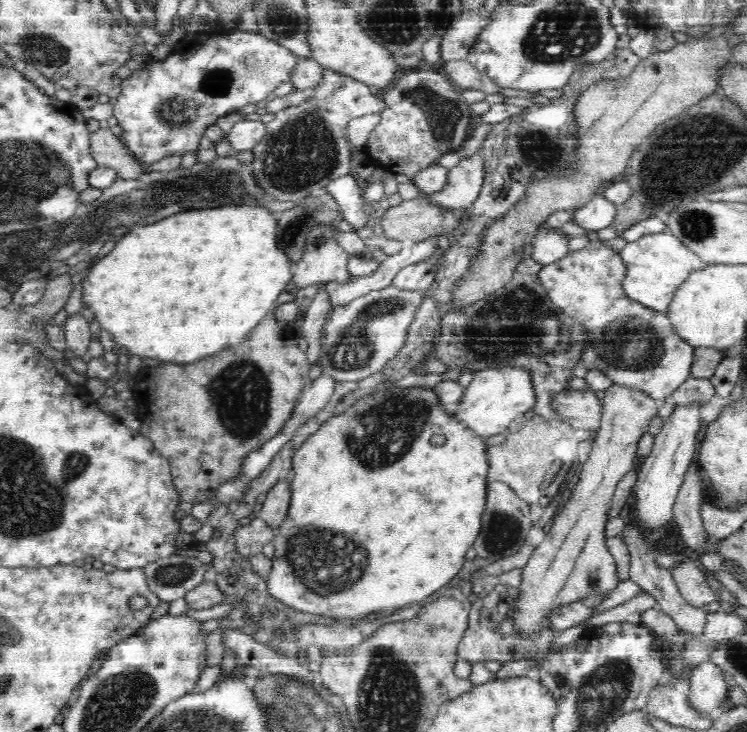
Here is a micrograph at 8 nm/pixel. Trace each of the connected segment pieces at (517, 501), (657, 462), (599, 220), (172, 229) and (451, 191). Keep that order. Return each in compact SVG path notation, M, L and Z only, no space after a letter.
M502 482L488 485L486 512L484 512L482 528L472 548L481 564L498 562L503 558L514 556L520 548L526 546L528 531L535 519L531 516L531 507L512 488Z
M686 402L676 404L670 416L663 418L660 434L654 436L652 451L646 458L642 470L638 472L638 480L634 487L636 495L636 518L643 522L646 529L660 528L668 518L673 516L673 505L677 494L684 483L689 468L692 466L698 445L698 432L702 428L700 408L702 403Z
M595 194L580 208L572 211L572 220L585 230L608 228L616 214L616 204L603 194Z
M242 202L242 204L218 203L216 206L197 207L184 212L176 212L160 222L154 222L150 226L134 227L120 241L116 247L106 256L99 259L91 268L88 276L81 283L83 286L83 302L86 302L95 313L95 320L101 324L101 328L113 335L113 340L130 348L132 352L140 357L160 359L161 361L172 361L186 364L199 361L208 354L216 354L232 344L238 345L244 342L248 334L261 323L261 320L268 314L274 304L278 303L278 298L289 286L293 279L294 262L286 249L279 243L279 222L274 216L274 212L266 207L256 206L252 202Z
M480 149L452 166L447 188L442 193L431 194L430 197L436 204L446 208L468 209L476 202L483 189L485 174L485 158Z

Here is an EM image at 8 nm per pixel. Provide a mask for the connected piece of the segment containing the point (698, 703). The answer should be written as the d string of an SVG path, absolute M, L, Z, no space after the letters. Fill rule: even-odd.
M708 660L695 666L687 695L696 710L702 710L706 714L718 713L719 703L728 692L724 670L716 663Z

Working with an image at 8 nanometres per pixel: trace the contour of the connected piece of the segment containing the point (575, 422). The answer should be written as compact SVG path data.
M576 391L558 396L556 407L561 420L568 422L574 429L596 432L601 427L603 401L598 399L596 391Z

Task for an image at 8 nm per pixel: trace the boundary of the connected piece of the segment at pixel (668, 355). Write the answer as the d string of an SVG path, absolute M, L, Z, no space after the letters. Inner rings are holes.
M591 243L587 249L570 253L554 264L543 266L539 277L553 302L586 327L590 346L584 349L583 360L587 363L587 368L599 368L615 383L638 386L652 395L652 398L662 401L691 375L695 346L676 334L675 326L667 314L654 313L625 297L621 285L624 274L624 263L618 253L601 244Z

